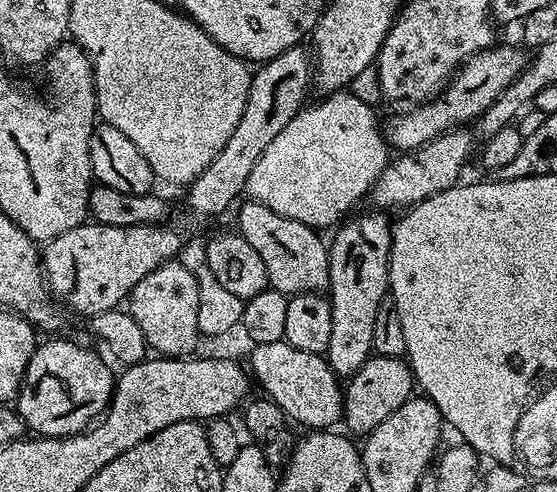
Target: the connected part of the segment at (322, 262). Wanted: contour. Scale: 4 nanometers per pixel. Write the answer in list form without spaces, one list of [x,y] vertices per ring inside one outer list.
[[[249,199],[247,203],[239,205],[241,208],[236,216],[235,227],[238,235],[246,238],[254,250],[258,250],[258,255],[266,266],[270,288],[289,298],[303,292],[323,293],[328,286],[329,249],[326,240],[320,237],[323,235],[309,224],[274,214],[274,210],[262,206],[257,200]]]

